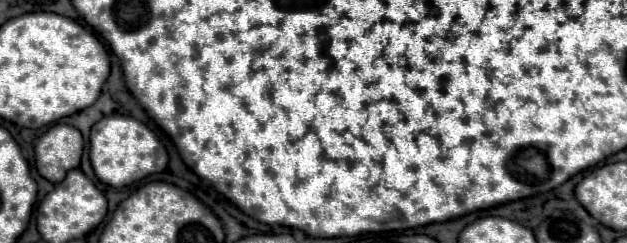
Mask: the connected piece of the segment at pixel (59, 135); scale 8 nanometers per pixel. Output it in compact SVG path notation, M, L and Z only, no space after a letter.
M69 124L51 126L35 144L37 172L57 184L73 168L79 168L83 152L83 136Z

